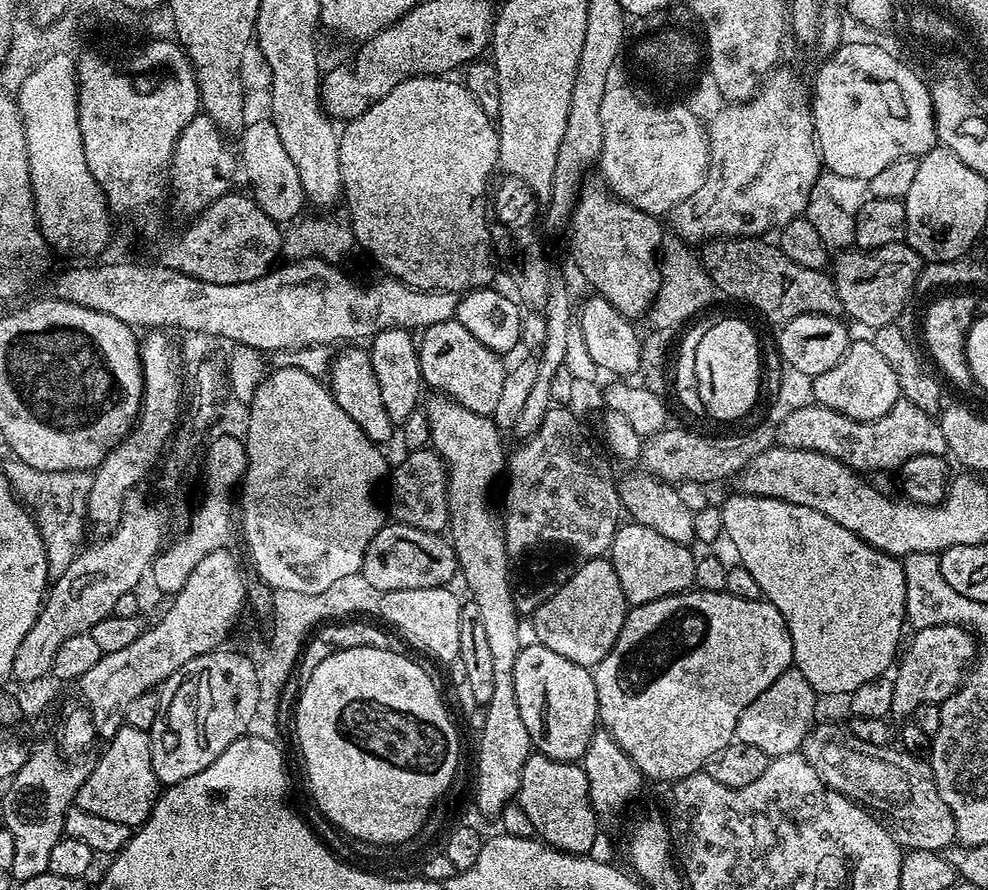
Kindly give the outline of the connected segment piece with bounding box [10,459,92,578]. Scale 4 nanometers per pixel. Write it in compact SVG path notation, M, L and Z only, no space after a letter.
M13 459L11 463L12 490L40 529L48 559L48 575L52 578L61 576L66 566L74 562L77 552L81 551L85 543L84 528L86 532L87 496L92 481L91 475L88 472L34 470L26 466L26 462L17 459Z

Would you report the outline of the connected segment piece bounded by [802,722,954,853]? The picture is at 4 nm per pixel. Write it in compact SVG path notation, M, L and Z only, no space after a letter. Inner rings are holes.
M823 722L808 731L802 751L827 788L863 804L873 813L885 812L892 819L897 841L912 840L911 847L915 850L939 853L953 843L954 836L949 831L952 815L946 802L942 802L942 794L938 794L931 763L916 760L903 750L872 750L867 756L865 745L851 739L847 727ZM867 760L872 772L864 773Z

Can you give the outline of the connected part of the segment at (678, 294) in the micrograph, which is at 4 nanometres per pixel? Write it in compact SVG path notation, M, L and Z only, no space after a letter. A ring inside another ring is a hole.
M678 238L665 239L659 257L660 289L650 309L652 329L643 333L640 342L640 371L643 387L651 392L667 393L670 388L670 350L682 329L697 314L717 303L718 289L704 261L691 247ZM716 300L716 301L715 301ZM673 339L673 340L672 340ZM667 390L667 391L666 391Z

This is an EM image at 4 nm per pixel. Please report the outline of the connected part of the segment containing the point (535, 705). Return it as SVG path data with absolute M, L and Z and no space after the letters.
M539 642L525 643L518 654L518 662L514 662L514 694L518 698L518 711L522 713L522 723L526 725L526 734L530 734L535 751L546 758L579 761L586 754L586 746L590 746L590 738L598 730L598 694L596 678L589 669L570 662L570 658L562 658L562 654L554 654Z

